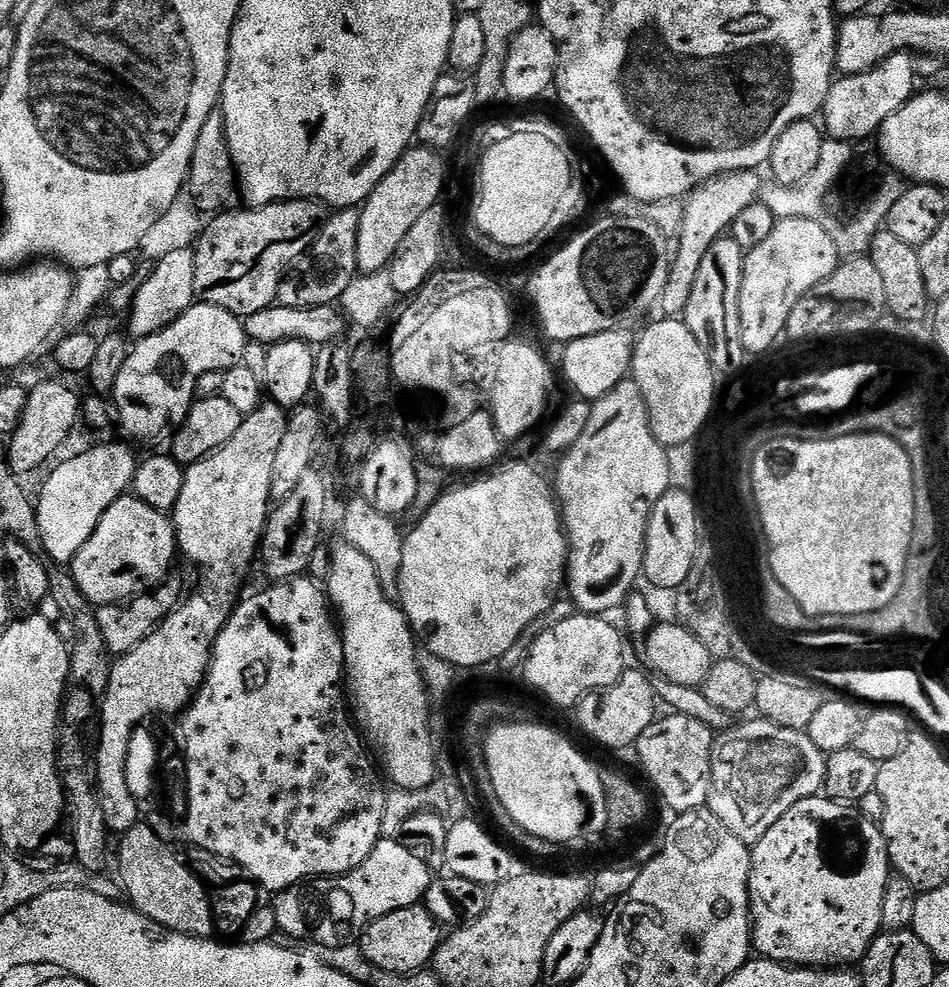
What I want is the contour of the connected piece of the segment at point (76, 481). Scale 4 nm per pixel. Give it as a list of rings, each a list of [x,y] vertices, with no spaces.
[[[127,443],[124,444],[100,444],[97,448],[88,448],[62,461],[49,474],[35,506],[43,555],[56,563],[53,565],[71,565],[78,550],[90,542],[90,534],[94,534],[102,514],[131,489],[138,456],[127,448]]]

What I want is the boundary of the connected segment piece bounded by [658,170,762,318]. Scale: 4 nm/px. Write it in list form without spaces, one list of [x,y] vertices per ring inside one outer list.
[[[756,170],[747,172],[728,172],[725,176],[716,176],[713,180],[708,180],[701,184],[699,188],[694,189],[687,197],[684,205],[684,221],[678,235],[678,243],[675,245],[674,255],[672,256],[672,269],[668,275],[666,286],[660,295],[659,311],[668,318],[683,317],[686,310],[686,302],[690,302],[690,294],[694,291],[694,278],[698,278],[698,266],[702,266],[702,258],[706,258],[708,248],[714,246],[716,240],[721,239],[731,229],[732,223],[752,204],[760,199],[760,186],[762,183],[761,173]]]

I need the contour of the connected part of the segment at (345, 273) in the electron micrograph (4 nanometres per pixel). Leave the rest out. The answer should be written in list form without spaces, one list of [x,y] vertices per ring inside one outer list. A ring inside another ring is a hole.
[[[337,208],[325,219],[318,238],[288,269],[276,295],[281,308],[314,308],[335,305],[358,275],[358,222],[360,208]]]

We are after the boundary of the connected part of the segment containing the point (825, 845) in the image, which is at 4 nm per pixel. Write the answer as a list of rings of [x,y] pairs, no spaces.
[[[821,794],[802,798],[762,838],[751,845],[752,865],[750,866],[750,882],[748,883],[748,904],[752,907],[752,943],[757,953],[766,960],[775,960],[778,964],[789,966],[856,966],[864,959],[868,947],[882,931],[882,898],[886,894],[886,886],[890,875],[888,844],[884,841],[881,825],[875,820],[866,818],[855,807],[841,804],[839,800],[830,800]]]

